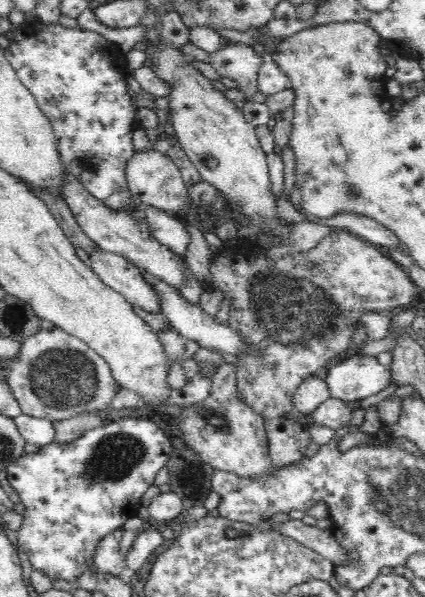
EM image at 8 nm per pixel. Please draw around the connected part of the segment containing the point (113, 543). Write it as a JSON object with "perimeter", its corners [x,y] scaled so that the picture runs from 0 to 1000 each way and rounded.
{"perimeter":[[[280,883],[233,906],[221,933],[221,946],[228,955],[275,965],[285,963],[294,945],[285,938],[280,910],[285,910],[292,889],[289,883]]]}

